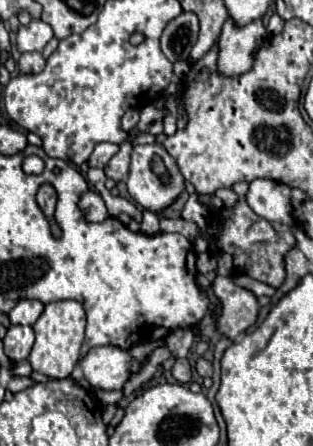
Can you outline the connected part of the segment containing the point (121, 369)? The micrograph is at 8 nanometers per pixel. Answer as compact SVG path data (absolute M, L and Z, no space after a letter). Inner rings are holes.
M117 346L91 348L89 354L81 358L85 380L91 384L91 388L101 390L121 390L131 376L129 362L129 352Z

